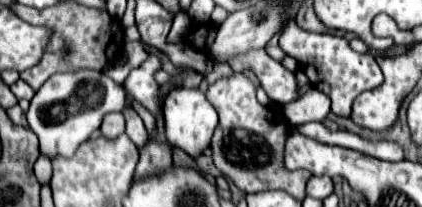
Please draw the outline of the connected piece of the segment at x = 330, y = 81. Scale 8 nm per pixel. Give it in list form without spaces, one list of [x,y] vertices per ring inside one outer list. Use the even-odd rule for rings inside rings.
[[[291,19],[281,31],[281,49],[285,55],[297,59],[301,71],[309,77],[311,85],[331,97],[333,113],[337,117],[349,117],[353,99],[367,89],[379,87],[383,83],[383,73],[373,55],[361,55],[349,47],[349,39],[327,35],[327,33],[309,33],[295,25]]]

